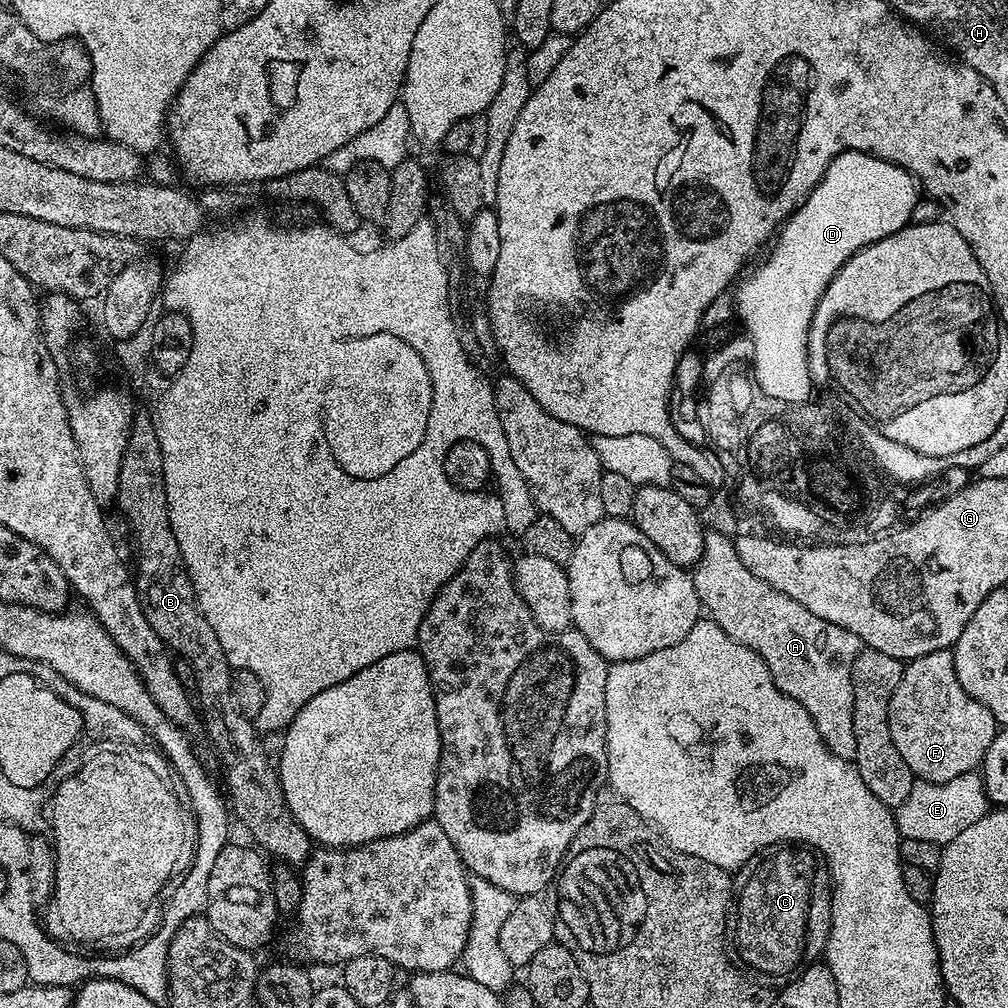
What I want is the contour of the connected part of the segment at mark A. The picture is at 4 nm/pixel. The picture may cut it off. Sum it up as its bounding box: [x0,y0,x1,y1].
[690,531,862,761]

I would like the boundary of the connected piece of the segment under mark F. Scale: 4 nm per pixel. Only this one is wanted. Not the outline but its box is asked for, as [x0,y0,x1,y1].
[888,648,998,784]

